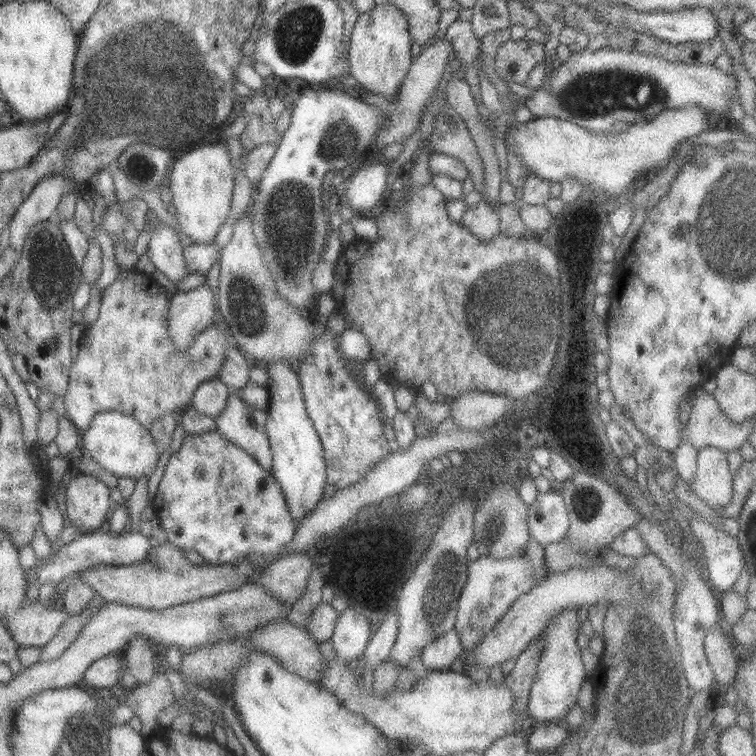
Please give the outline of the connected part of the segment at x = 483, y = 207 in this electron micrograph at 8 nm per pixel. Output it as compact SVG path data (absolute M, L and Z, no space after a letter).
M479 202L466 206L459 223L479 241L491 241L498 234L498 216L496 209L489 202Z

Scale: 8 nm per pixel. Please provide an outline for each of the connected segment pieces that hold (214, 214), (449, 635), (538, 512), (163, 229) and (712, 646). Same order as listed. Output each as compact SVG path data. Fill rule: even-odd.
M223 142L201 146L187 152L174 154L168 172L168 188L171 204L175 208L173 216L177 228L192 244L209 245L223 221L227 219L229 203L234 185L234 168L230 163L226 145Z
M451 629L421 648L420 658L429 671L443 671L455 668L455 662L462 652L458 634Z
M557 487L537 494L528 506L526 522L530 540L537 545L544 548L562 540L568 527L568 514Z
M159 220L153 223L145 254L152 269L161 272L175 287L178 280L190 273L183 263L182 245L178 235L167 223Z
M709 629L703 637L703 650L714 678L714 690L732 686L736 673L736 657L731 652L729 638L717 629Z

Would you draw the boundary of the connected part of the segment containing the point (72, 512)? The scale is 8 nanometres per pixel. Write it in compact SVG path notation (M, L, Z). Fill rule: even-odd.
M77 474L68 479L65 488L65 516L71 524L70 533L91 534L105 527L113 508L109 490L91 475Z

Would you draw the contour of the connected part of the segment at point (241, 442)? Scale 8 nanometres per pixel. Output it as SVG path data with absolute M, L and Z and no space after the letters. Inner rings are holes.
M227 387L227 403L217 415L214 431L241 448L255 459L266 471L271 470L271 454L265 432L265 411L245 405L238 396L238 390Z

